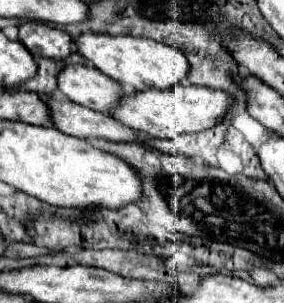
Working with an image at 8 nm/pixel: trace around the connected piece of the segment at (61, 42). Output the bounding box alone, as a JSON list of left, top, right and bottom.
[19,21,73,61]

